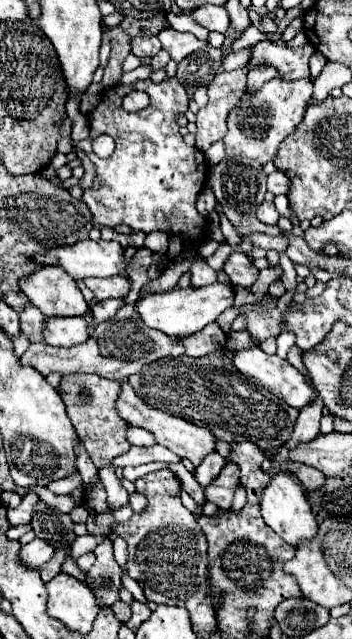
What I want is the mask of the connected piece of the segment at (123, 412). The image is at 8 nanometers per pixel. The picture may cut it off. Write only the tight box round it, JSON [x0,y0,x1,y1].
[117,381,217,467]

